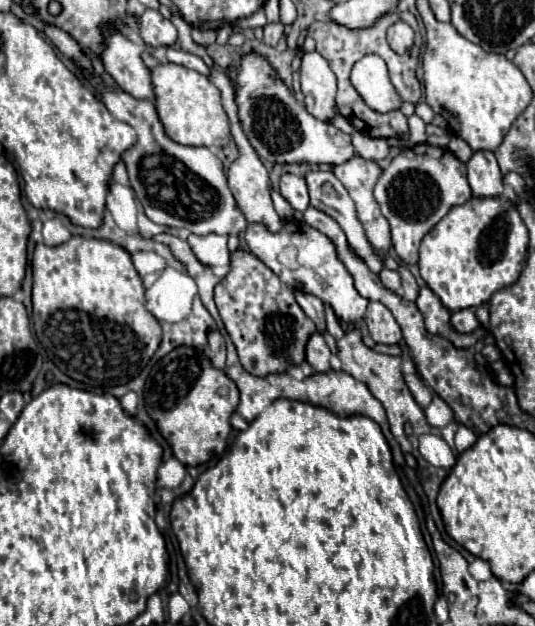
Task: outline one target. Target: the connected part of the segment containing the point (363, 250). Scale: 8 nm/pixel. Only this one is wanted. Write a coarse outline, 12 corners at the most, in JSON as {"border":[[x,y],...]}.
{"border":[[306,172],[310,204],[340,224],[374,274],[374,254],[354,202],[332,172]]}

